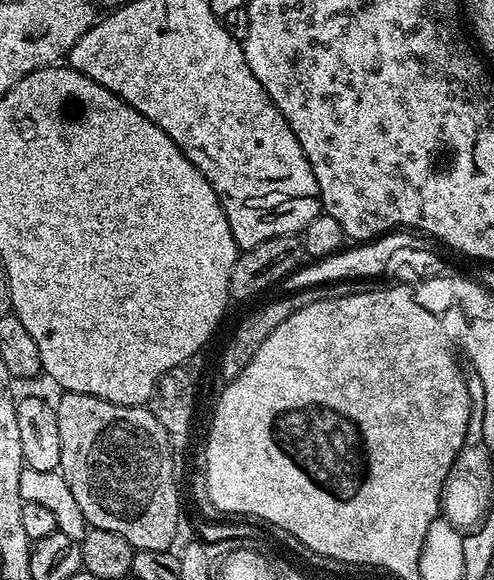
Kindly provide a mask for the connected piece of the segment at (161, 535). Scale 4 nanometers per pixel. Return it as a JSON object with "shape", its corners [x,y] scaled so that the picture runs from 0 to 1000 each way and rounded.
{"shape":[[[130,676],[123,684],[109,697],[121,771],[117,812],[134,838],[142,838],[142,852],[150,852],[178,905],[247,921],[273,947],[342,950],[364,910],[364,848],[356,843],[356,814],[348,809],[352,766],[328,729],[300,700],[233,697],[156,676]]]}

